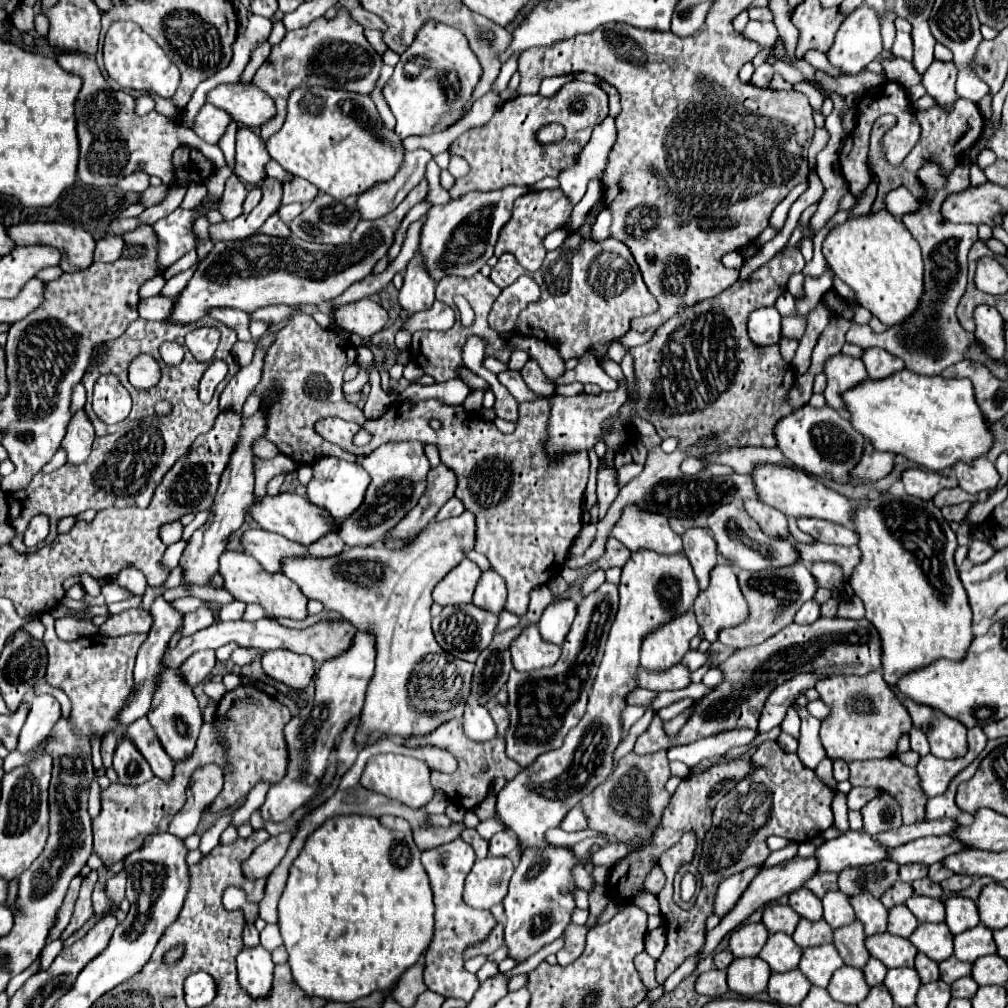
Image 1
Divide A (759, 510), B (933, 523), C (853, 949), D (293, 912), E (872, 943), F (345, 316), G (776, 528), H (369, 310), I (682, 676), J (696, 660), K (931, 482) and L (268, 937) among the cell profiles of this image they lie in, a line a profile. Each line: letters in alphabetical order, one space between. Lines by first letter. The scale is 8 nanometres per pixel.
A G
B
C
D
E
F H
I
J
K
L

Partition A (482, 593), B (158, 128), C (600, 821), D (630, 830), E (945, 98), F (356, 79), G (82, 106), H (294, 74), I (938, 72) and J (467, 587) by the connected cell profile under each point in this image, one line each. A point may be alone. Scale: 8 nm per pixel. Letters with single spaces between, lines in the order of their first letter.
A
B G
C D
E I
F H
J

